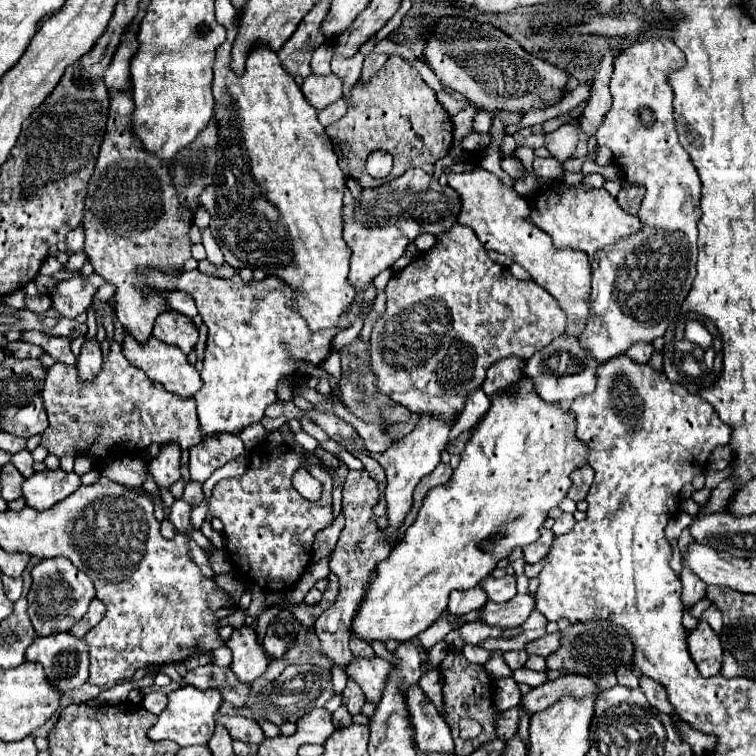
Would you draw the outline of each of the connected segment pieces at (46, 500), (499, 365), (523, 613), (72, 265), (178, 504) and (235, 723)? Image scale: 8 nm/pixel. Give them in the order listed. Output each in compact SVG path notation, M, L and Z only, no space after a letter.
M64 470L36 472L34 476L24 480L22 500L30 508L48 510L56 502L60 502L66 496L70 496L72 492L76 492L80 486L82 486L82 482L76 472L64 472Z
M508 356L508 358L502 358L500 362L496 362L496 364L488 370L486 380L484 380L484 384L482 384L486 396L492 396L492 394L496 394L498 390L516 384L516 382L520 380L522 366L524 366L524 360L518 358L518 356Z
M516 594L512 600L502 604L486 602L478 620L488 626L516 628L526 622L532 610L534 610L534 598L530 594Z
M80 252L80 254L74 254L74 258L70 258L64 266L62 266L62 270L68 270L68 272L80 272L80 268L84 266L84 262L86 262L88 258L86 258L86 254L84 252Z
M176 500L172 504L172 512L170 512L168 518L172 520L172 524L176 526L178 532L184 532L186 526L190 524L190 510L192 510L192 506L188 502L184 502L184 500Z
M216 714L216 722L222 724L234 740L242 740L246 744L260 744L264 740L264 732L258 722L242 718L242 716L222 716Z

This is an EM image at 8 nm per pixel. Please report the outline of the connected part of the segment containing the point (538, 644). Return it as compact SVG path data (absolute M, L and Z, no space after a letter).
M556 632L556 634L546 634L546 636L538 638L538 640L528 642L528 646L526 646L524 650L526 650L528 654L536 654L536 656L546 658L546 656L550 656L552 652L556 652L558 646L560 646L560 634Z

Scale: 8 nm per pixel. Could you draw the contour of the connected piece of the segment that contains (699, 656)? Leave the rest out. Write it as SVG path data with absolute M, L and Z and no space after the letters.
M700 620L698 626L688 632L688 652L696 662L696 668L704 678L720 674L722 668L722 644L718 634L708 626L708 622Z

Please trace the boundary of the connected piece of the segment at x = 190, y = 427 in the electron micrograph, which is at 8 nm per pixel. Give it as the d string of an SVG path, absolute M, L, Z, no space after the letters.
M112 342L108 358L92 382L80 382L76 366L68 368L56 362L48 368L44 406L50 426L42 434L42 446L54 456L84 454L96 462L106 462L116 454L136 452L150 444L174 440L182 450L188 450L202 440L194 398L182 398L152 382L142 370L126 362L122 346L116 342Z

